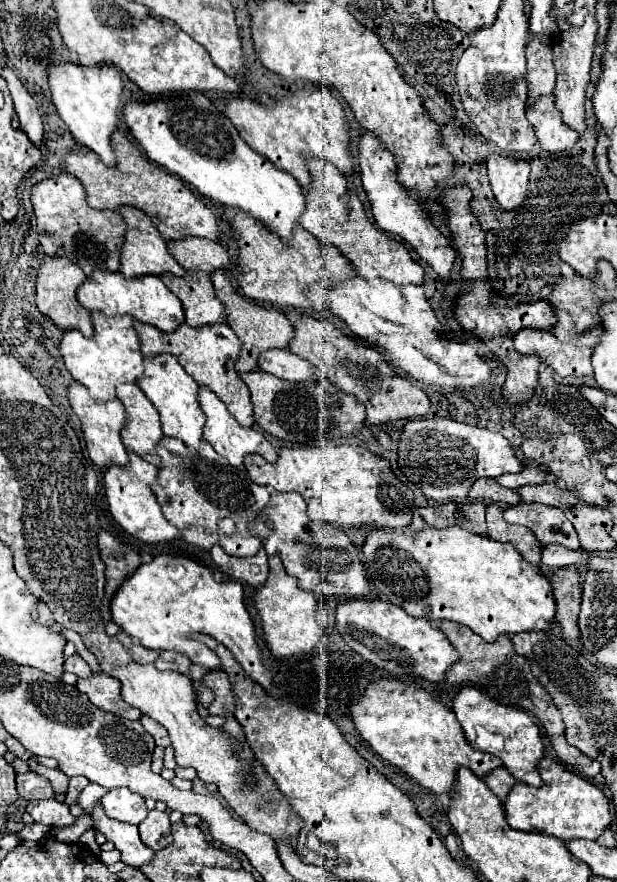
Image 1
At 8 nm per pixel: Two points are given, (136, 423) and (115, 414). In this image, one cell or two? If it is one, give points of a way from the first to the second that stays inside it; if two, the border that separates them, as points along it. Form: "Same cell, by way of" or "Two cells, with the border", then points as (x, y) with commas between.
Two cells, with the border (116, 397), (123, 403), (127, 411), (127, 423), (122, 429), (121, 440), (128, 452)

